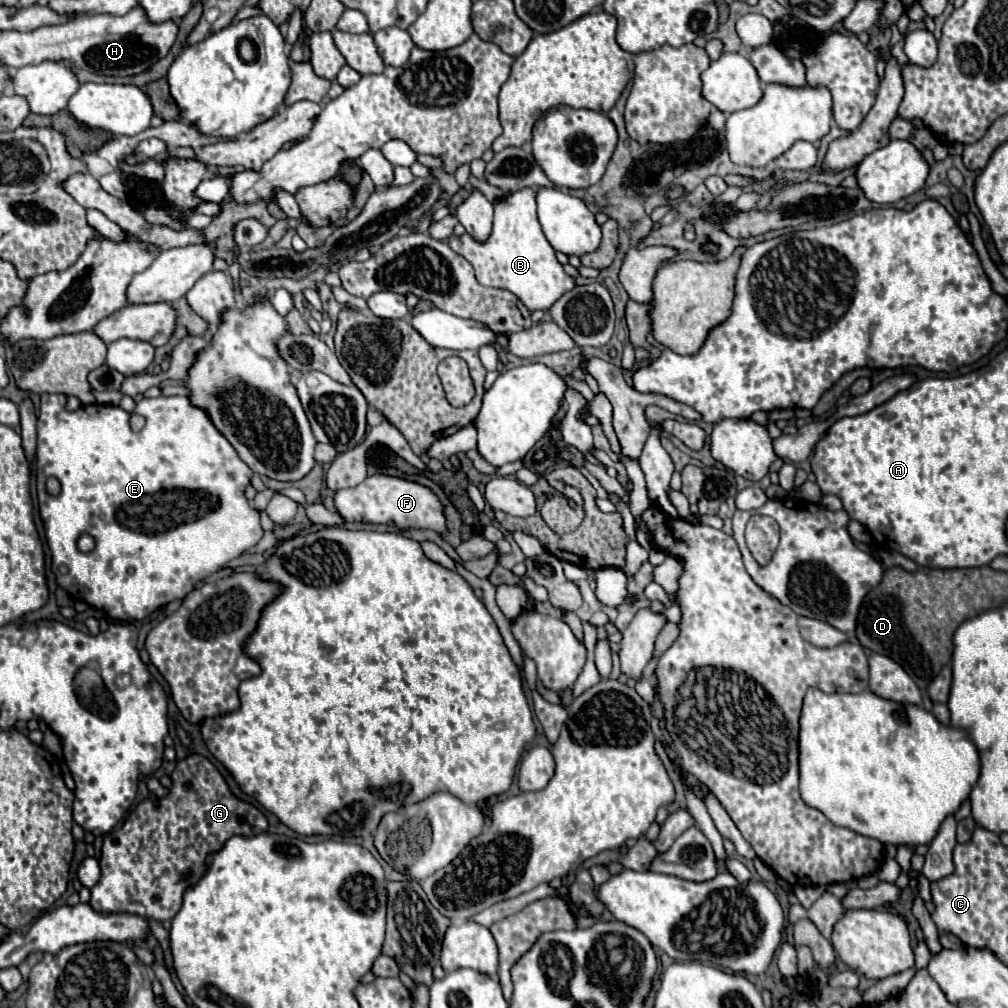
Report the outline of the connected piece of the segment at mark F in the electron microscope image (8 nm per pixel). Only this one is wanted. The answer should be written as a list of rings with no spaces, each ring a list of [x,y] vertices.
[[[371,475],[363,483],[351,489],[339,489],[333,497],[335,509],[347,521],[367,521],[367,523],[395,523],[401,529],[433,529],[437,533],[445,533],[445,517],[443,505],[427,487],[419,483],[411,483],[399,477],[387,475]]]

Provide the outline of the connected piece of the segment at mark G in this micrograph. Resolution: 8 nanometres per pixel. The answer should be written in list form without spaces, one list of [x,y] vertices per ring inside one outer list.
[[[201,755],[177,763],[173,785],[159,805],[151,799],[131,811],[125,825],[103,841],[101,879],[91,889],[89,905],[97,913],[131,913],[167,921],[181,909],[183,893],[203,877],[205,859],[219,851],[233,835],[251,837],[267,831],[263,813],[237,799],[215,765]]]

